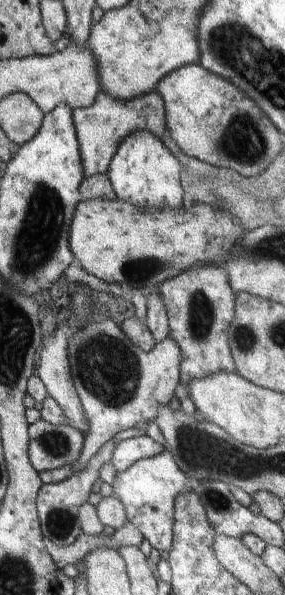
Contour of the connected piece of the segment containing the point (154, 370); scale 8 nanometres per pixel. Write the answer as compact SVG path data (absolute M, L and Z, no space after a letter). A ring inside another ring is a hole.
M92 318L68 338L68 362L70 362L70 376L72 376L74 389L79 395L81 406L89 423L89 432L84 435L83 450L78 462L74 464L73 475L79 470L84 470L98 450L113 440L116 434L134 429L138 424L146 427L149 422L154 423L158 416L156 414L158 406L169 406L170 400L175 396L176 386L180 380L182 352L169 335L162 342L156 342L150 352L144 352L124 335L124 332L111 318L102 320L102 322Z

